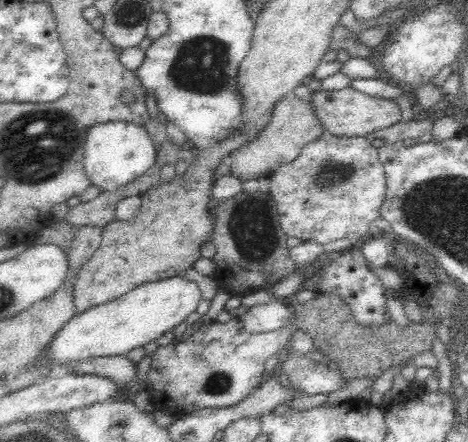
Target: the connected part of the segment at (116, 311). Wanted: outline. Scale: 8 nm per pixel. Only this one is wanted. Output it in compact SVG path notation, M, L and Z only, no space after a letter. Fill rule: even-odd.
M182 276L140 284L116 299L71 317L62 329L54 333L52 341L42 347L44 351L38 355L38 359L26 366L29 369L42 369L46 364L52 370L54 366L74 367L78 362L95 357L126 355L137 347L150 344L162 333L174 329L187 315L195 311L202 298L196 282Z

